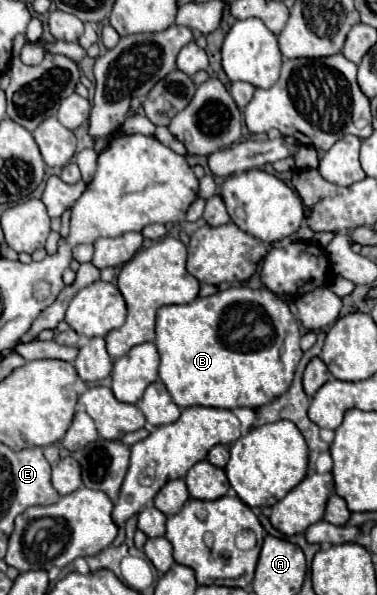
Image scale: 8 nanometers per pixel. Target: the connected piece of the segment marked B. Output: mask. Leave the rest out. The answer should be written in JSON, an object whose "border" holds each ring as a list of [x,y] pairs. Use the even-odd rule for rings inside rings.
{"border":[[[228,288],[190,304],[170,304],[156,312],[156,340],[160,354],[160,378],[180,408],[258,408],[284,394],[294,378],[302,358],[300,330],[288,304],[268,288]]]}

